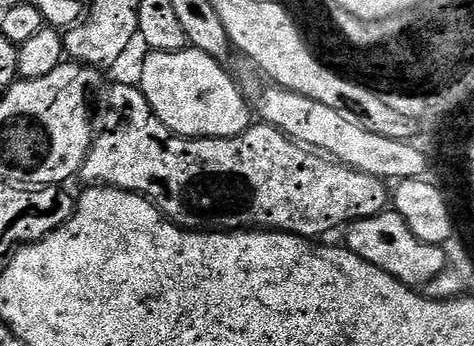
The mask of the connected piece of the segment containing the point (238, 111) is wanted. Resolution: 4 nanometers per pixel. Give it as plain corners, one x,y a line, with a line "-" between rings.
196,48
180,49
177,53
147,54
149,57
140,65
140,81
138,88
146,95
150,107
162,119
162,123
179,137
239,137
253,124
254,113
250,101
244,98
236,81
227,73
221,62
211,58

